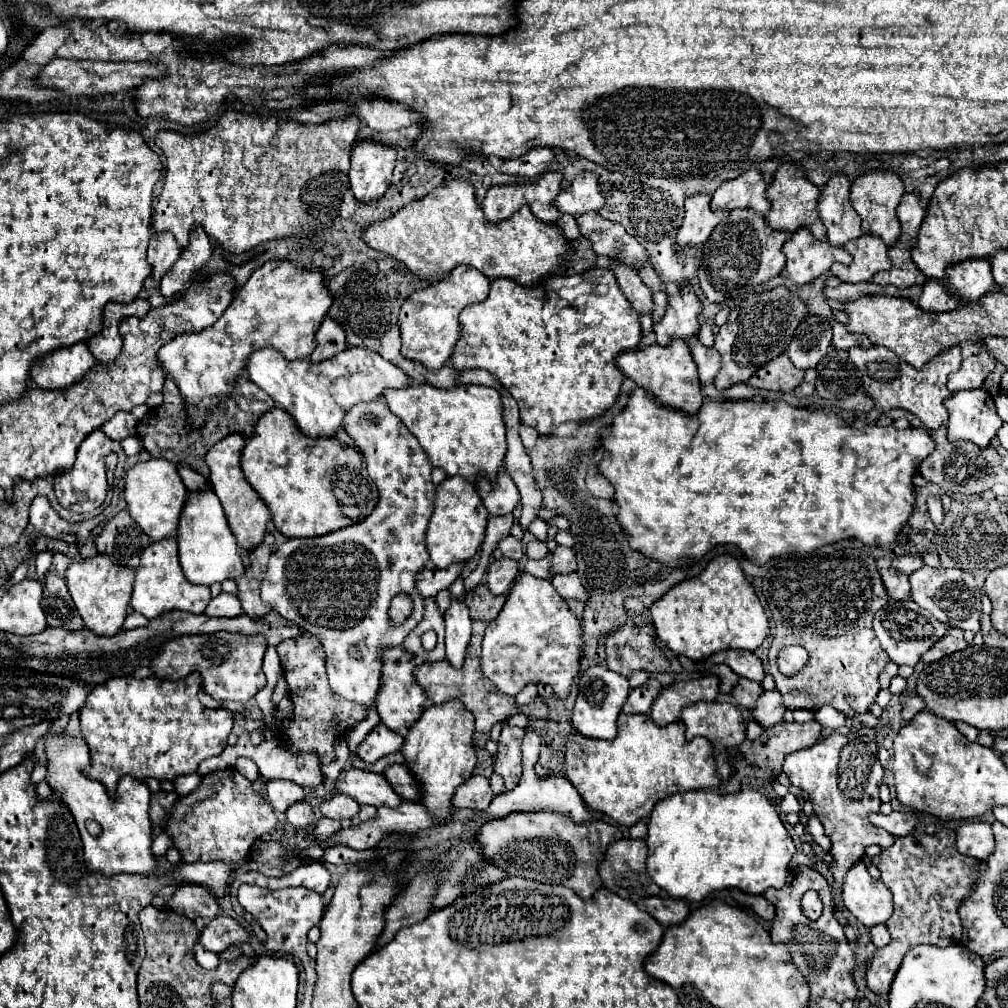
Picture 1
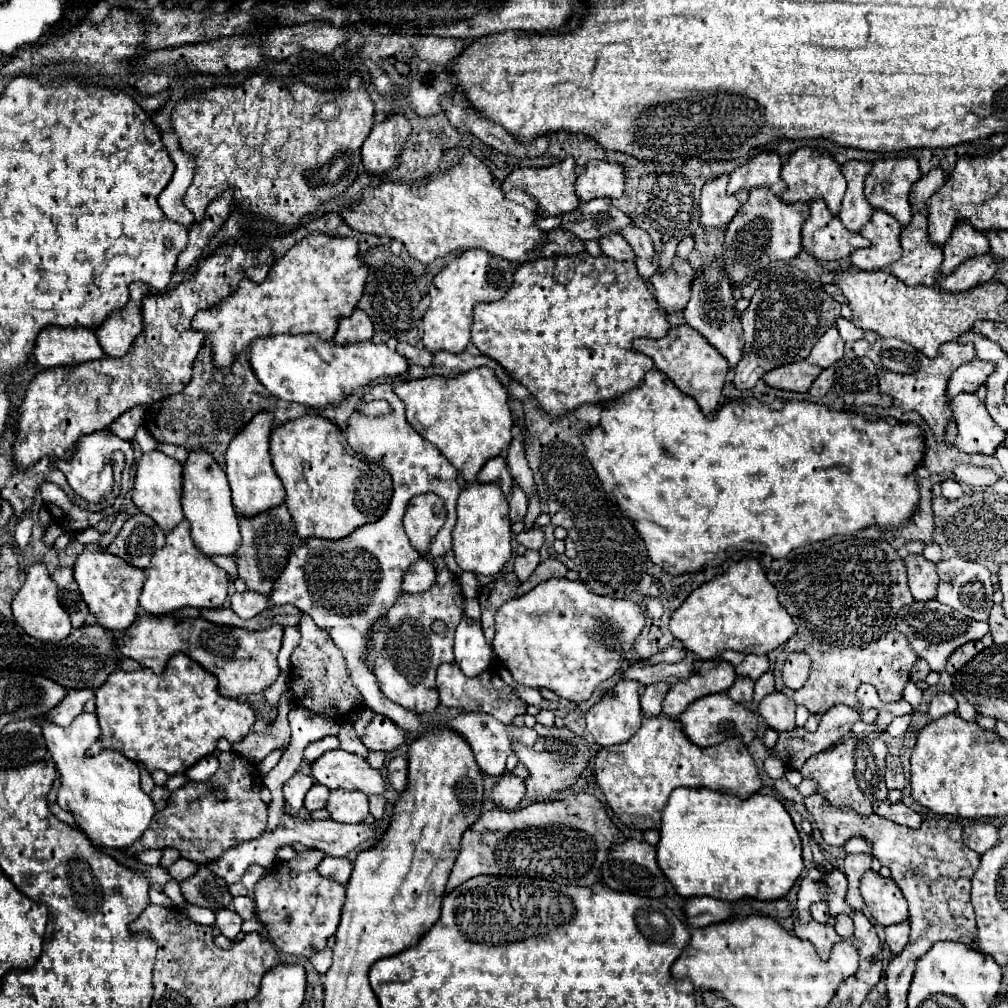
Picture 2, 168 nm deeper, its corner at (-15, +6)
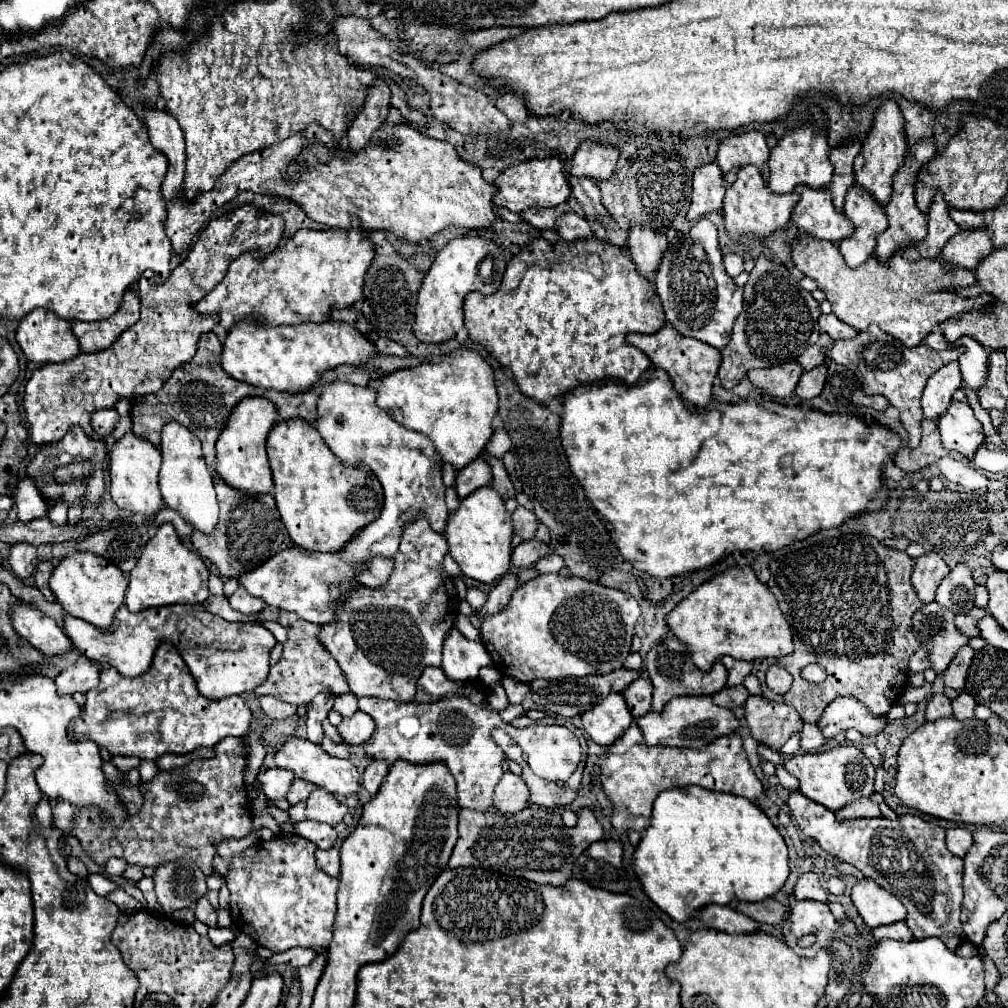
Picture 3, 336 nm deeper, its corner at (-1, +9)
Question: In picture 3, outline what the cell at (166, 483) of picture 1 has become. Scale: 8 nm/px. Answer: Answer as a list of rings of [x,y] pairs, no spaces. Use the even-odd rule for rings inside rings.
[[[124,435],[116,441],[110,451],[110,495],[120,509],[140,515],[156,515],[162,507],[162,495],[158,489],[158,471],[160,471],[160,451],[148,441],[136,435]]]

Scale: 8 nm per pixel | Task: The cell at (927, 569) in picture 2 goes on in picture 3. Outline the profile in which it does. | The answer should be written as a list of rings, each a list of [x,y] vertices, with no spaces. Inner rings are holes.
[[[926,553],[918,559],[914,559],[912,567],[912,585],[918,593],[918,599],[922,603],[932,603],[936,587],[940,585],[942,577],[948,575],[948,565],[938,557],[936,553]]]

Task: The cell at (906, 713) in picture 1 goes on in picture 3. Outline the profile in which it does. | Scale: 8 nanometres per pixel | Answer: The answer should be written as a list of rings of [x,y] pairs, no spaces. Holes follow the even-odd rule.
[[[936,693],[928,699],[926,703],[926,713],[924,713],[926,721],[934,721],[940,717],[952,717],[952,707],[950,707],[950,699],[942,693]]]

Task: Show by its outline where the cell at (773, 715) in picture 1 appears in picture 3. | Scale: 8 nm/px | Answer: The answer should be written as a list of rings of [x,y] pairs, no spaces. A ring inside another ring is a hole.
[[[750,695],[744,707],[752,737],[772,749],[782,747],[792,731],[802,729],[802,719],[790,705],[774,703],[762,695]]]

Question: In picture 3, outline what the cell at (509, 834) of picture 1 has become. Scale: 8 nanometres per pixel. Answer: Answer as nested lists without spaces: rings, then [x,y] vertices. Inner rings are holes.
[[[526,807],[512,815],[460,809],[460,837],[448,867],[482,867],[536,883],[564,885],[572,875],[574,861],[594,841],[604,839],[604,829],[590,807],[582,807],[576,815],[578,823],[570,829],[564,825],[560,813],[548,813],[542,807]]]

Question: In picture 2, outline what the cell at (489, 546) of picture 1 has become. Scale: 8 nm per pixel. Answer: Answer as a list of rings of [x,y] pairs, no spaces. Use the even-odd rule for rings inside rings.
[[[514,484],[514,488],[512,488],[512,492],[508,496],[508,504],[510,504],[510,520],[512,522],[522,522],[524,516],[526,516],[528,498],[518,484]]]

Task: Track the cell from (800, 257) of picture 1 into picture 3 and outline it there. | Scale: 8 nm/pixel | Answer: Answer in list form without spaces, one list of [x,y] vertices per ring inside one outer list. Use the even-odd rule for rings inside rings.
[[[798,185],[796,193],[800,195],[800,201],[792,211],[792,223],[802,235],[830,243],[840,243],[842,239],[850,237],[854,225],[846,219],[844,213],[834,211],[828,189],[820,191]]]

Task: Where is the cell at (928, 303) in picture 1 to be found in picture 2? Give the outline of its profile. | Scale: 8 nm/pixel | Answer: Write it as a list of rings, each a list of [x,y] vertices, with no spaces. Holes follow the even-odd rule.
[[[992,254],[972,256],[968,260],[964,260],[956,268],[956,272],[952,272],[950,276],[944,276],[940,286],[948,292],[964,292],[964,290],[970,290],[970,288],[978,286],[980,282],[990,282],[996,268],[998,266],[996,266]]]

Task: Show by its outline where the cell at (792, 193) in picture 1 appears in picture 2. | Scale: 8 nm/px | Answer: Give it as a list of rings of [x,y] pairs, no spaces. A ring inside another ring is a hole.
[[[798,148],[782,166],[782,180],[786,182],[786,190],[780,194],[784,202],[810,202],[814,198],[822,198],[832,214],[838,214],[844,192],[846,192],[846,178],[840,172],[838,162],[826,152],[824,148]]]

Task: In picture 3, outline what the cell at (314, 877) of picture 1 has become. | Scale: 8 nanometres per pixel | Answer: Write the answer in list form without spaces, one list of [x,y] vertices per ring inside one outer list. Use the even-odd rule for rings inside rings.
[[[328,849],[328,851],[316,851],[316,863],[318,867],[328,873],[330,877],[338,877],[340,875],[340,851],[338,849]]]

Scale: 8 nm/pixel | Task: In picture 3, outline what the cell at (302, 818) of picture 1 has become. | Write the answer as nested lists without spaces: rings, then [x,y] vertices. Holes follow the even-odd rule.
[[[294,779],[294,783],[292,783],[292,789],[290,789],[290,793],[286,795],[286,801],[290,803],[290,805],[296,805],[296,803],[300,803],[300,801],[306,801],[306,797],[310,797],[310,793],[314,791],[314,785],[310,785],[308,781],[302,781],[302,779]]]

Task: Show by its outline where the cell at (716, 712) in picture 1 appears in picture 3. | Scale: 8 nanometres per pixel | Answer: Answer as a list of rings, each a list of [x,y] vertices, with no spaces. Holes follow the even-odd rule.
[[[688,695],[670,699],[662,713],[650,711],[644,717],[638,717],[636,723],[644,733],[646,745],[690,747],[690,749],[700,749],[700,747],[708,745],[710,741],[714,741],[722,735],[730,735],[740,729],[740,721],[734,717],[734,713],[714,705],[712,697],[688,697]]]

